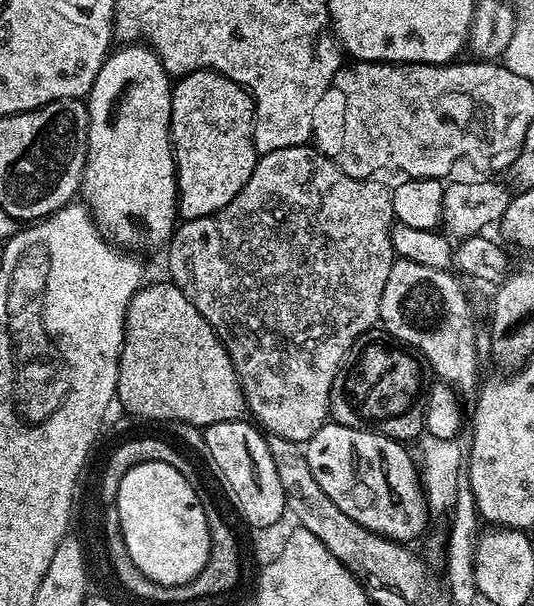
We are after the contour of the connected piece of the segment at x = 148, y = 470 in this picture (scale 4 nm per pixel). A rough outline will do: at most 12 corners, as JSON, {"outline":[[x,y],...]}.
{"outline":[[134,466],[114,507],[134,566],[188,584],[210,558],[201,493]]}

